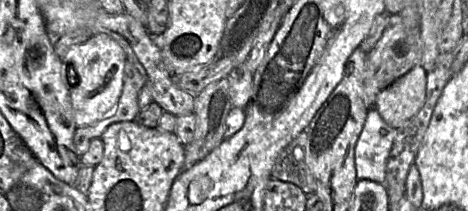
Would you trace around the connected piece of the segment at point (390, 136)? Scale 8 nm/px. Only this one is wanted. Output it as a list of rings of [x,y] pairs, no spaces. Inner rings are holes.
[[[368,110],[366,121],[355,146],[355,167],[358,180],[367,179],[385,184],[386,162],[397,135],[379,112]]]

